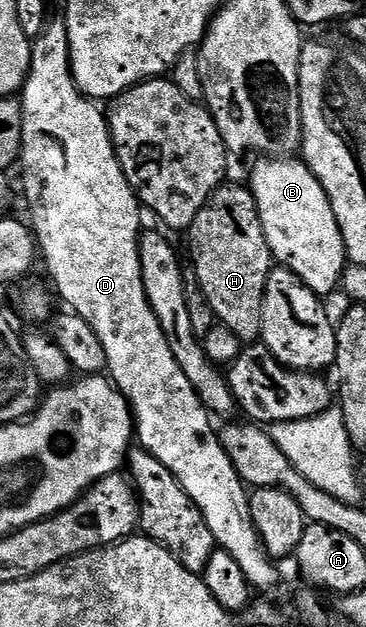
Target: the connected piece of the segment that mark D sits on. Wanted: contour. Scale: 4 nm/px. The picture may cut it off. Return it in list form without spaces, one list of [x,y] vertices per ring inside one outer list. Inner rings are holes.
[[[47,21],[46,27],[42,29],[42,33],[33,39],[30,47],[30,72],[26,75],[26,81],[22,84],[20,101],[22,111],[24,112],[22,156],[20,159],[20,167],[22,166],[22,186],[26,189],[26,202],[30,205],[31,216],[34,217],[32,229],[36,239],[37,249],[40,251],[41,261],[42,258],[46,261],[46,270],[50,273],[50,278],[54,281],[54,286],[58,289],[59,296],[70,305],[67,307],[69,307],[73,313],[79,314],[82,319],[89,324],[92,332],[96,332],[96,336],[100,336],[100,344],[104,344],[104,356],[106,357],[108,377],[110,381],[117,386],[119,392],[125,396],[126,403],[130,405],[130,412],[134,415],[136,438],[137,441],[142,441],[139,442],[141,449],[147,450],[152,456],[156,456],[156,460],[160,460],[160,464],[164,464],[164,468],[168,468],[168,472],[172,472],[172,476],[176,476],[176,480],[182,485],[186,495],[193,500],[196,508],[200,508],[200,512],[212,532],[214,541],[219,547],[233,547],[233,542],[238,546],[246,545],[244,569],[246,572],[246,581],[250,583],[251,587],[257,591],[258,589],[272,589],[279,582],[280,574],[275,567],[277,565],[263,548],[262,542],[259,540],[258,534],[255,531],[255,526],[252,524],[248,487],[236,472],[236,468],[232,464],[228,452],[224,452],[219,431],[216,429],[216,426],[214,430],[213,424],[210,423],[210,421],[212,421],[210,411],[207,410],[204,403],[200,400],[198,393],[192,388],[188,376],[184,376],[180,364],[176,364],[176,356],[172,356],[172,348],[168,348],[168,340],[160,328],[160,320],[156,320],[156,312],[152,312],[152,308],[148,304],[148,296],[144,292],[142,265],[140,264],[140,248],[138,247],[140,235],[144,230],[144,227],[142,227],[142,214],[144,215],[144,210],[138,201],[134,187],[128,184],[128,180],[124,176],[124,172],[118,163],[118,157],[114,151],[114,140],[110,136],[110,124],[107,115],[104,113],[104,110],[98,107],[101,105],[99,105],[97,101],[91,100],[79,92],[78,85],[74,83],[74,77],[70,71],[70,45],[68,44],[68,32],[66,31],[65,21]]]

